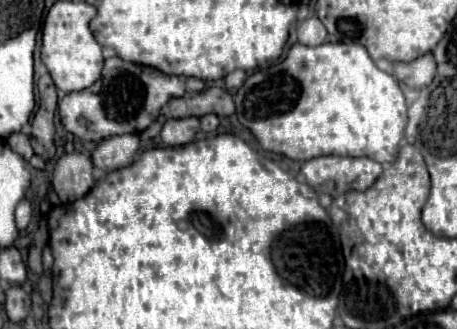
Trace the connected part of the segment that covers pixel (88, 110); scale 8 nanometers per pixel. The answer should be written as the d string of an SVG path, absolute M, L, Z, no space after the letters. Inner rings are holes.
M117 56L107 58L105 66L103 66L103 74L101 80L97 84L93 84L87 90L81 92L71 92L67 94L61 102L59 102L59 116L61 122L65 126L67 132L79 136L81 140L91 140L91 142L101 142L109 136L119 136L119 134L139 134L143 132L151 122L157 120L161 108L171 100L171 98L179 98L185 94L185 84L177 78L177 76L169 76L159 72L157 68L151 66L141 66L141 64L133 64L133 62L125 62Z

